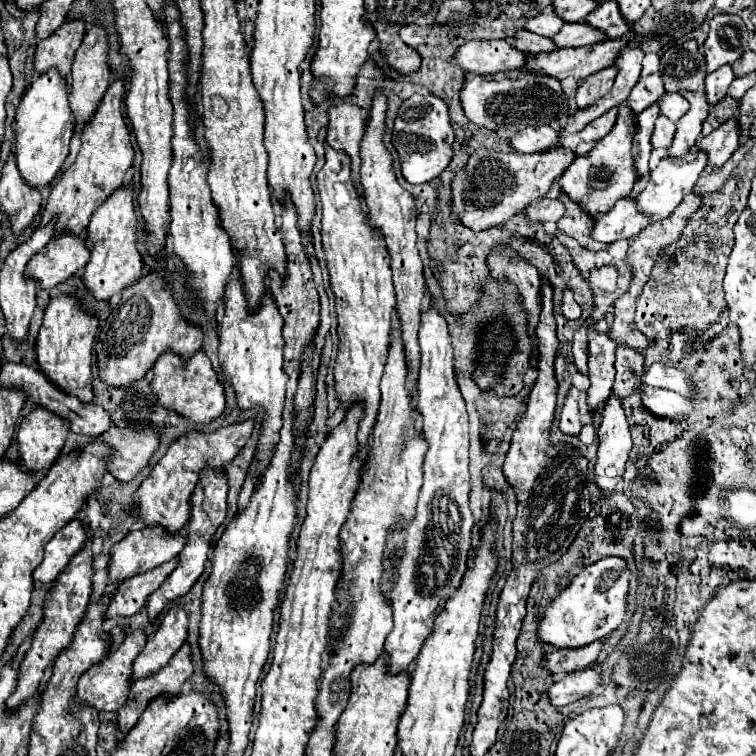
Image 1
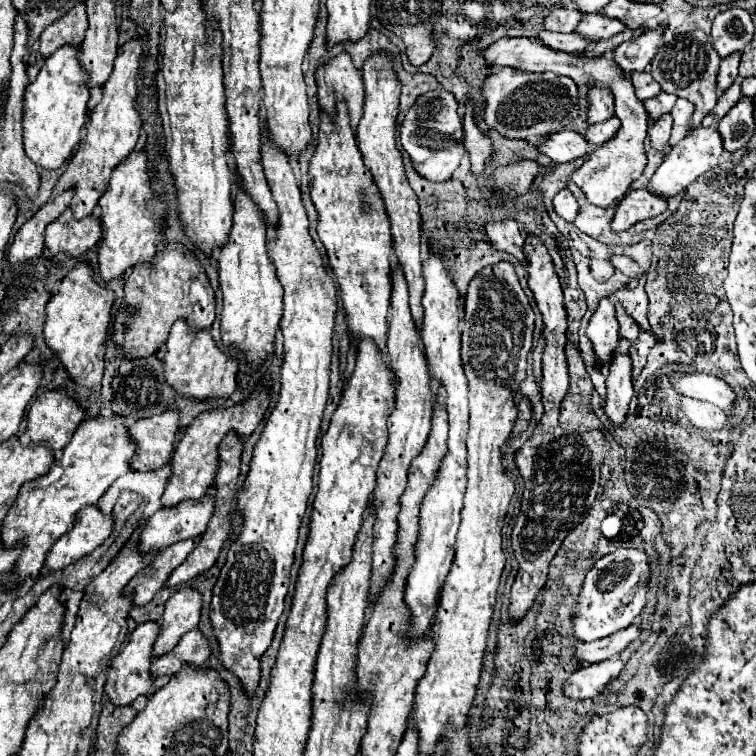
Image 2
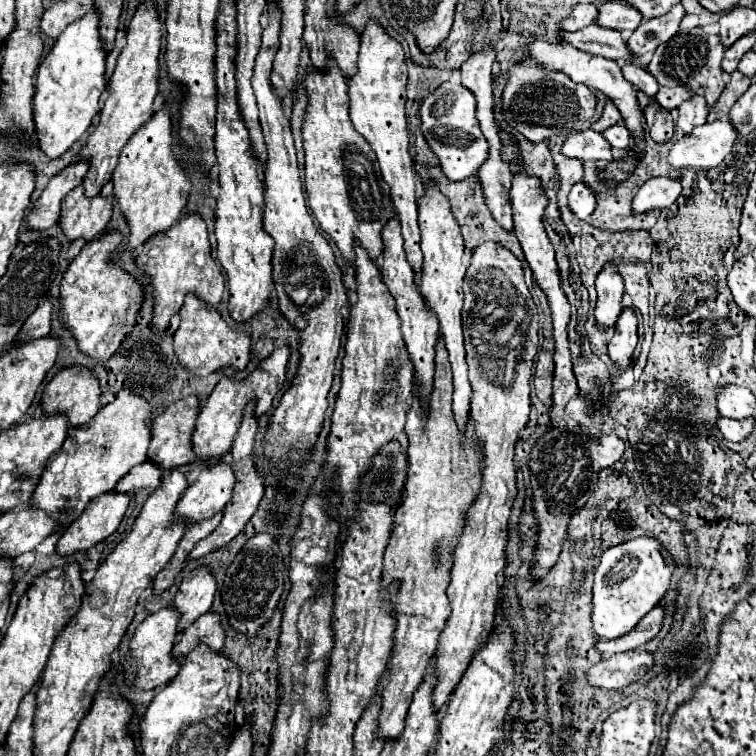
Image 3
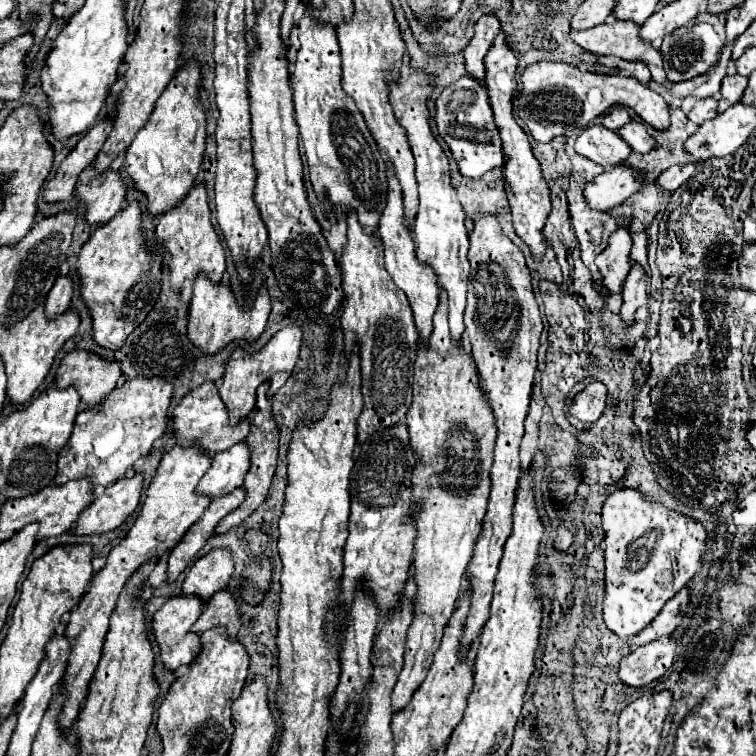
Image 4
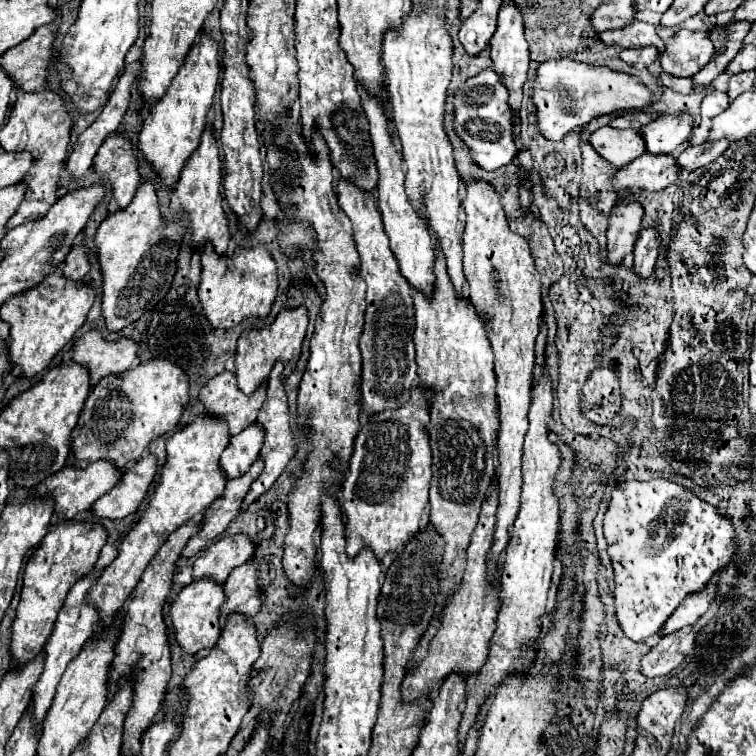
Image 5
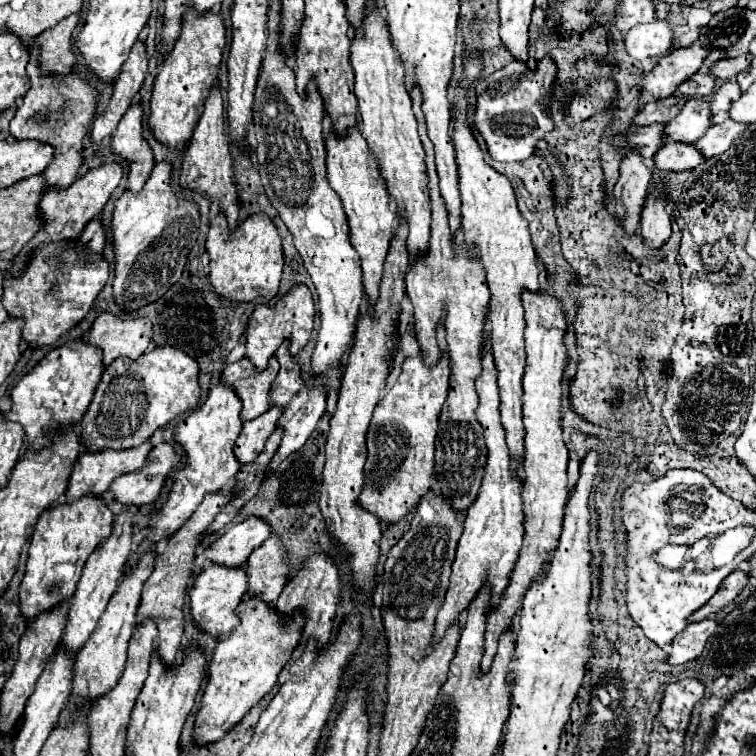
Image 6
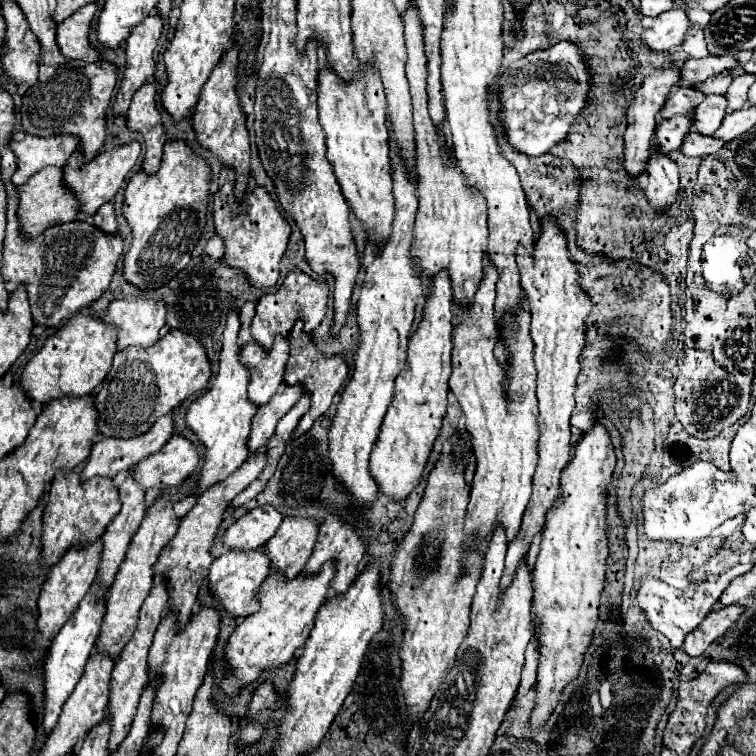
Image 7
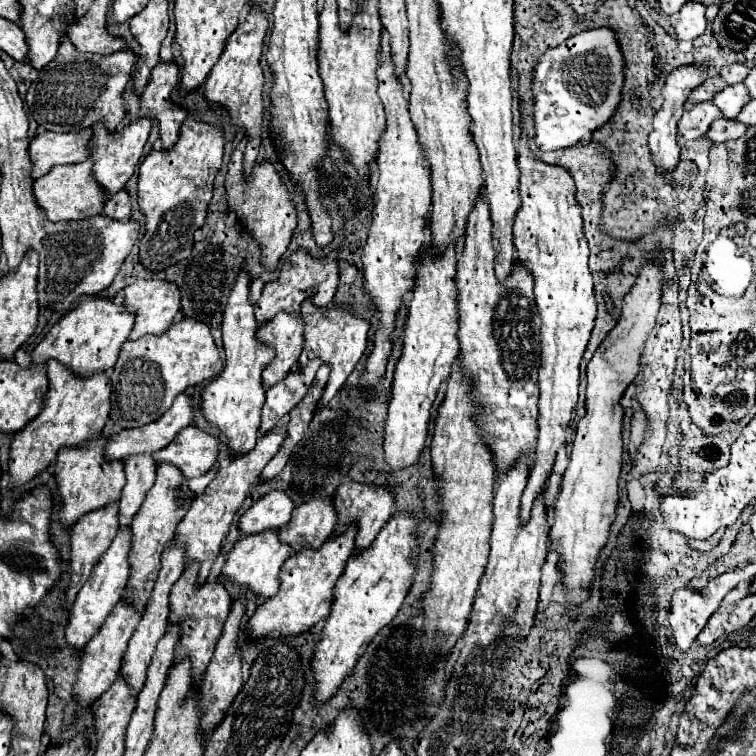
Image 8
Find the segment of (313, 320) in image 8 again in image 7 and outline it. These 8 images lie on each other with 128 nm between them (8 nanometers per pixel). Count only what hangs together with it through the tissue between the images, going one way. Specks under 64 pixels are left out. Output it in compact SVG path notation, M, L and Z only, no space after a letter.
M302 322L294 324L294 328L288 334L288 340L290 340L290 358L288 358L288 364L286 364L284 384L286 386L300 384L304 388L304 392L310 392L310 396L312 396L310 410L300 418L298 428L294 430L292 438L298 438L304 432L308 432L312 428L312 424L316 422L316 418L320 418L330 408L334 394L338 392L338 388L342 386L342 382L344 382L344 378L348 374L348 366L346 366L346 362L344 362L342 356L336 356L336 358L324 358L324 356L320 356L316 344L312 344L312 340L310 340L310 334L306 334L302 330Z

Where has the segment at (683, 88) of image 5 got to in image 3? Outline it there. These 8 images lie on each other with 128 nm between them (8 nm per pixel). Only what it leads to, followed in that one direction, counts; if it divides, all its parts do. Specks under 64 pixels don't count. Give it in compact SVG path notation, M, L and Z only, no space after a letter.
M590 24L582 30L576 30L576 32L562 32L560 38L562 38L562 42L568 42L588 54L604 56L604 58L610 58L616 62L630 62L632 60L618 30L608 30L608 28L600 28L596 24Z

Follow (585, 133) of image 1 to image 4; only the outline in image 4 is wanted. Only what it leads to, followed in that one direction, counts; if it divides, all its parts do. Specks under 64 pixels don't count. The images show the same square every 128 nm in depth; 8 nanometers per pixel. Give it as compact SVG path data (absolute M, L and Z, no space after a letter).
M630 122L624 128L618 128L618 136L622 136L622 140L626 140L626 144L630 144L630 148L640 154L650 152L656 146L654 138L648 136L646 126L638 122Z

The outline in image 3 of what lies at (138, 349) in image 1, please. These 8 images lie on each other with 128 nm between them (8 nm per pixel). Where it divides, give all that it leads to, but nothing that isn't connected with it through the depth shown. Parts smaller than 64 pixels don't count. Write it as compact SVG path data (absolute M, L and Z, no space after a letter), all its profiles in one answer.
M186 214L174 224L166 234L158 234L136 250L136 266L148 276L148 284L152 286L152 332L162 332L170 326L170 318L182 308L182 302L188 294L194 294L198 300L216 308L222 300L224 278L210 254L210 240L206 232L206 224L198 214Z

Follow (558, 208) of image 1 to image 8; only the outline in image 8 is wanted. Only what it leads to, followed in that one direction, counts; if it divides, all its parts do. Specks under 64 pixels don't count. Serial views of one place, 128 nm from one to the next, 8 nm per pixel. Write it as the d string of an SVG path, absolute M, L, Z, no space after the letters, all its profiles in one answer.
M714 120L714 124L710 124L710 132L708 138L710 142L726 142L726 140L734 140L740 138L744 132L748 130L748 126L736 122L736 120Z

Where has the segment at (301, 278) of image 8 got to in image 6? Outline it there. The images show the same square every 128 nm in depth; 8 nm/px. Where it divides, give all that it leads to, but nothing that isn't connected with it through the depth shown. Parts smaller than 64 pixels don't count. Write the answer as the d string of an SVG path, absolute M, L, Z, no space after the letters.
M294 286L286 296L282 296L276 302L274 308L258 304L246 326L246 354L244 356L254 364L256 370L264 370L268 360L274 356L276 348L286 340L290 342L288 352L296 356L310 340L310 334L314 328L314 314L316 314L314 300L306 286Z

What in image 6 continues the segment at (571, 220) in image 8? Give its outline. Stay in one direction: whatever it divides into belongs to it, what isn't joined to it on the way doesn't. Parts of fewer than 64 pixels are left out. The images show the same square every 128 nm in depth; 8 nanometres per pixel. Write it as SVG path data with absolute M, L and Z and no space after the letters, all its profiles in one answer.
M548 278L548 292L542 296L540 292L530 294L524 292L522 302L524 302L524 318L526 318L526 332L524 332L524 342L526 342L526 370L524 370L524 426L526 426L526 458L524 458L524 478L522 478L522 502L524 502L524 544L520 550L520 558L514 566L510 586L506 590L506 596L502 600L502 606L492 610L488 614L486 622L486 642L484 642L484 656L480 662L480 676L488 672L492 666L492 658L496 654L496 644L500 638L500 632L506 632L512 628L512 618L518 614L522 608L522 596L524 592L530 590L530 584L534 580L544 580L546 576L546 560L550 560L550 552L558 546L558 536L562 532L562 516L564 516L564 506L566 506L566 482L568 482L568 448L562 440L562 428L560 428L560 400L562 400L562 372L566 366L566 346L564 346L564 334L566 334L566 320L564 312L560 308L560 302L552 296L552 284L554 280Z

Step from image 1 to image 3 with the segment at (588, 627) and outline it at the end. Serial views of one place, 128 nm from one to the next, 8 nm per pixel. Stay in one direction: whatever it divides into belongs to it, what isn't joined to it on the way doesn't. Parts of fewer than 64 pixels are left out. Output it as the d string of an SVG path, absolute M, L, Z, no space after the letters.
M642 536L606 550L594 572L592 588L592 628L600 638L618 638L628 634L644 614L648 614L664 596L676 570L666 550L650 536Z

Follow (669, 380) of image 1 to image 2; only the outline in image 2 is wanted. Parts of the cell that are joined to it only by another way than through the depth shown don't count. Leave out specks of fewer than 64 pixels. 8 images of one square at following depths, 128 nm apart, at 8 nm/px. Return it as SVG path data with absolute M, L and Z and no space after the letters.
M692 372L692 374L670 374L672 388L678 388L678 394L690 396L696 400L706 400L722 410L734 410L734 392L732 388L710 374Z

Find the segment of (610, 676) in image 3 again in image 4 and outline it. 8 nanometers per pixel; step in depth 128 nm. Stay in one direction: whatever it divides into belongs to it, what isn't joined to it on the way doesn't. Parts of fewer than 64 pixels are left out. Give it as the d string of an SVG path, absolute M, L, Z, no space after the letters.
M676 640L650 642L620 660L618 678L626 686L646 686L668 672L674 660Z

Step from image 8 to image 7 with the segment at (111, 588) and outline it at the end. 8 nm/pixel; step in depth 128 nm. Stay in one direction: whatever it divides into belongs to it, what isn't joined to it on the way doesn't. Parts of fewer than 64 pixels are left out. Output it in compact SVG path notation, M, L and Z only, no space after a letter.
M92 584L86 598L80 602L78 610L64 624L58 638L54 638L54 642L50 646L48 658L44 662L44 676L46 676L44 678L44 720L42 720L44 736L48 736L54 730L56 720L62 712L62 704L68 700L70 692L78 684L78 676L82 676L82 668L86 666L86 660L90 658L90 654L94 650L94 642L98 638L100 622L102 622L104 612L106 612L106 602L98 602L96 590L94 590L94 584Z

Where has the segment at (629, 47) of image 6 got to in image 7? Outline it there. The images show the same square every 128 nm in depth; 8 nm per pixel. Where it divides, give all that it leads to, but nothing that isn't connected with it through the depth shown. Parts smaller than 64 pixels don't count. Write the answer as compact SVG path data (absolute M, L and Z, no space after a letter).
M672 8L668 12L664 12L662 16L654 18L654 22L642 30L640 38L648 48L666 52L666 50L682 44L690 26L692 24L690 24L688 16L682 10Z

